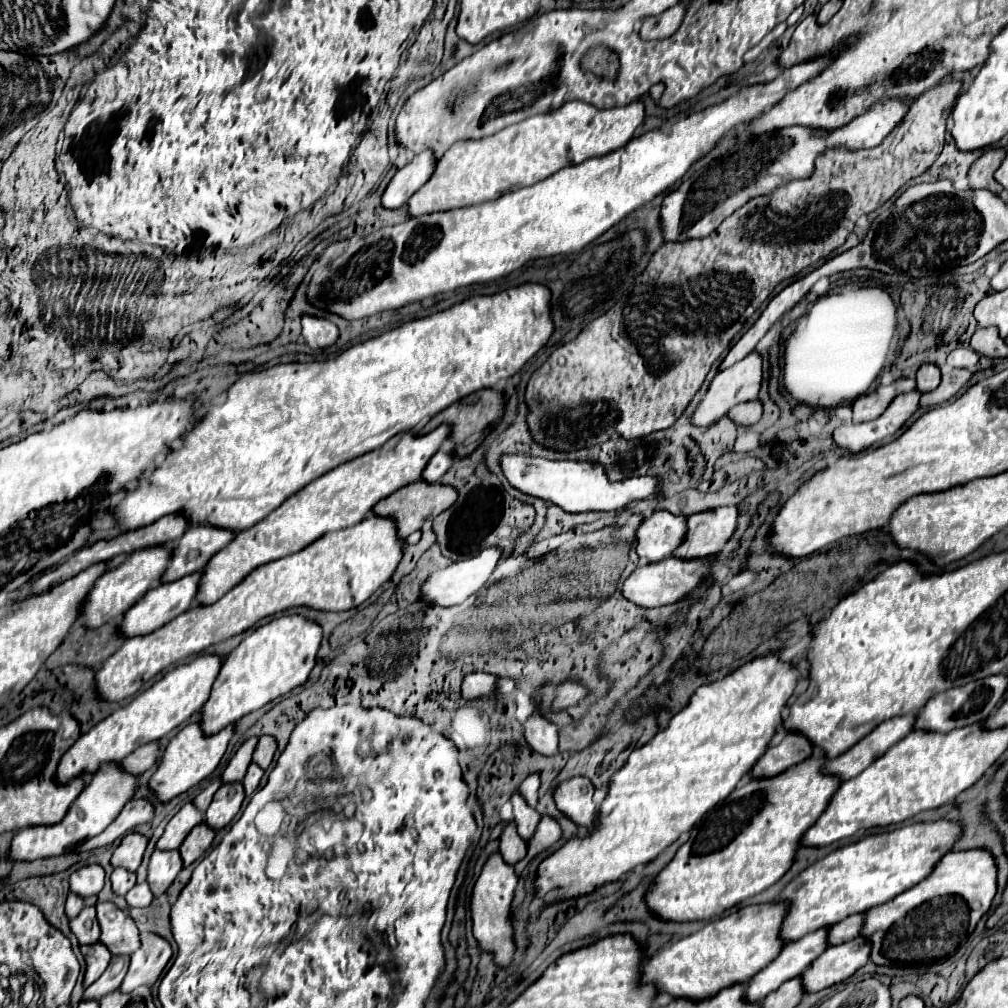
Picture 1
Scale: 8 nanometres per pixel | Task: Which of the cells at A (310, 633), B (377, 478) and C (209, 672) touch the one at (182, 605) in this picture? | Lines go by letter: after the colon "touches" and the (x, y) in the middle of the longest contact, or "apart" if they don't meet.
A: apart
B: touches (198, 586)
C: apart

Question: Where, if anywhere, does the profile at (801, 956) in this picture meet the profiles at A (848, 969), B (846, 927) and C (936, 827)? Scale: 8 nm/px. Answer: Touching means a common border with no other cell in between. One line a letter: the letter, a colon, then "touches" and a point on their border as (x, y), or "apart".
A: touches (814, 960)
B: touches (827, 936)
C: touches (807, 934)

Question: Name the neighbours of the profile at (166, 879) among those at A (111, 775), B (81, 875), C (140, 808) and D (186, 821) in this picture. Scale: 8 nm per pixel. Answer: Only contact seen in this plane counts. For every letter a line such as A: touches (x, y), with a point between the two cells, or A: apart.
A: apart
B: apart
C: apart
D: touches (167, 849)

